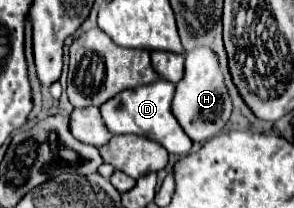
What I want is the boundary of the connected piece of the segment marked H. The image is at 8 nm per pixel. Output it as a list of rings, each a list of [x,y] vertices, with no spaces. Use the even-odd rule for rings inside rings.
[[[198,46],[186,54],[184,78],[176,84],[172,100],[172,114],[194,142],[206,142],[220,134],[232,114],[232,98],[228,94],[224,76],[220,72],[220,60],[210,46]]]

